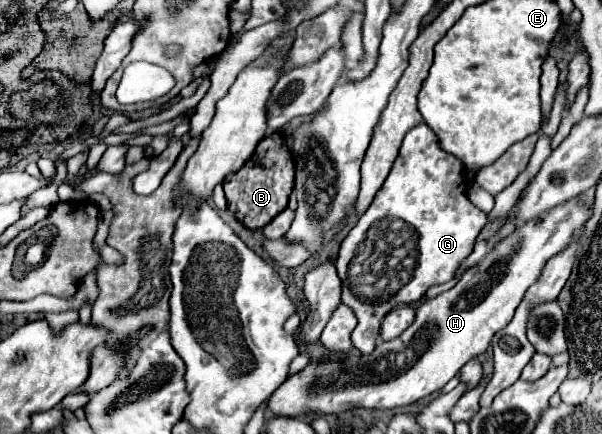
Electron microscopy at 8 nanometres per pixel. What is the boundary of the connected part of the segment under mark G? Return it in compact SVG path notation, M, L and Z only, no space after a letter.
M420 123L410 129L404 137L400 155L388 179L384 181L366 215L362 215L358 225L342 241L336 261L338 277L342 279L342 301L352 307L358 317L358 325L352 333L352 343L362 355L370 353L376 347L380 323L388 311L392 311L396 305L418 301L418 295L422 299L426 289L432 285L450 281L460 263L472 253L476 237L488 219L486 213L470 203L466 189L468 183L462 163L438 147L438 139L434 139L430 127L426 123Z

